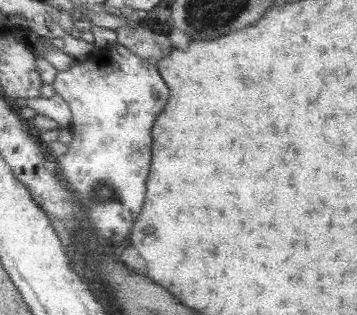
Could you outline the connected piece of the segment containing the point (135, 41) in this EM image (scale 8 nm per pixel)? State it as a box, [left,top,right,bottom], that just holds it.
[114,23,175,62]

